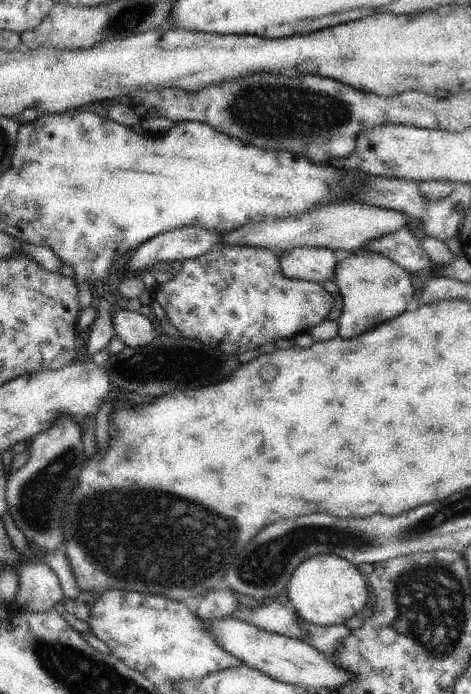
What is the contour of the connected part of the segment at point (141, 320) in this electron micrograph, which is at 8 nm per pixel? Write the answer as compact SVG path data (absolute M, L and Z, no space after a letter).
M126 307L118 310L112 318L115 335L125 342L127 346L146 346L158 336L160 329L153 317L143 316Z

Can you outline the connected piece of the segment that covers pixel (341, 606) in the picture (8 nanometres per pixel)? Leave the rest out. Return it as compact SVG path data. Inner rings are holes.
M322 554L312 556L312 558L305 560L294 571L284 597L290 599L298 616L300 616L302 620L310 622L310 624L316 624L318 626L344 625L346 620L350 620L352 616L356 616L356 614L368 604L367 584L367 577L362 575L359 569L351 562L339 556Z

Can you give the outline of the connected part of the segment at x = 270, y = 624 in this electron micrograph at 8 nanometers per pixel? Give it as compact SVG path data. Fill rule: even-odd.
M284 599L264 602L254 610L240 605L233 612L233 617L236 620L254 624L258 628L266 629L268 632L282 634L292 639L304 641L308 634L306 628L302 624L298 624L296 612L286 608Z

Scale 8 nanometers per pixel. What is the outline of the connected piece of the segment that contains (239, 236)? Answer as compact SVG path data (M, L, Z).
M361 201L334 202L324 204L308 210L306 214L298 218L288 220L276 220L269 218L267 221L242 226L240 230L232 230L222 234L220 246L252 246L252 248L264 248L279 253L294 248L327 248L328 250L348 250L359 252L368 242L379 240L382 236L388 236L398 232L406 224L408 216L405 212L390 210L387 208L369 205Z

